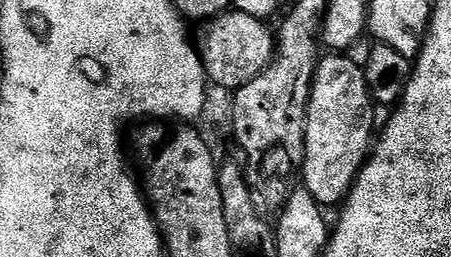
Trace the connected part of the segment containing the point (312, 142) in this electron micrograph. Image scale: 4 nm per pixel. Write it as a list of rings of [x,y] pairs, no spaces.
[[[329,53],[317,64],[305,122],[305,156],[299,179],[322,205],[340,204],[353,187],[375,143],[373,110],[365,68],[345,53]]]

